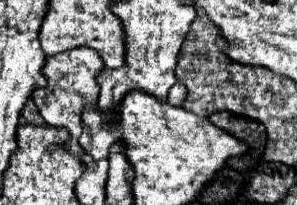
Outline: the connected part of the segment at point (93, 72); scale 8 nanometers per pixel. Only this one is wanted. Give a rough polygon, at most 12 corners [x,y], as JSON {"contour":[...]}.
{"contour":[[91,48],[51,56],[33,92],[49,126],[69,130],[79,158],[81,114],[97,104],[105,64]]}

